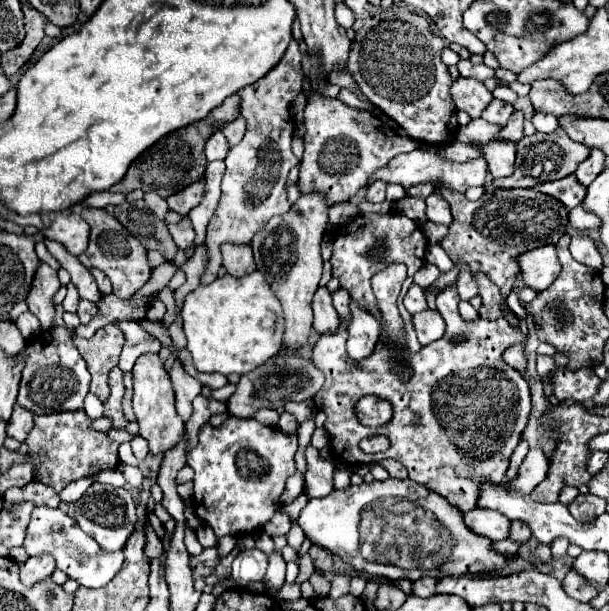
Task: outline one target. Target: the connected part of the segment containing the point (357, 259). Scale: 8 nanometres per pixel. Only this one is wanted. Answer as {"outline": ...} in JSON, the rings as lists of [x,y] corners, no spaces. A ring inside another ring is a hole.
{"outline":[[[392,210],[386,214],[358,214],[356,218],[352,218],[348,224],[344,224],[334,238],[332,244],[332,274],[334,278],[340,280],[342,288],[350,292],[350,296],[364,308],[368,308],[370,312],[374,312],[376,316],[380,316],[380,310],[376,306],[376,298],[372,294],[372,286],[370,280],[376,272],[380,272],[384,266],[394,264],[394,262],[402,262],[408,266],[408,278],[402,286],[402,292],[406,292],[412,284],[412,276],[422,268],[424,264],[424,252],[426,252],[426,236],[422,234],[418,222],[414,222],[412,218]]]}

